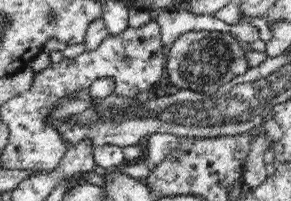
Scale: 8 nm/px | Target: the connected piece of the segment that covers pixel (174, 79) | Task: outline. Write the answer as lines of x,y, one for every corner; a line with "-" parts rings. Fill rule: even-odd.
230,31
185,32
171,44
166,55
168,80
178,89
214,94
234,77
243,76
251,67
238,39

